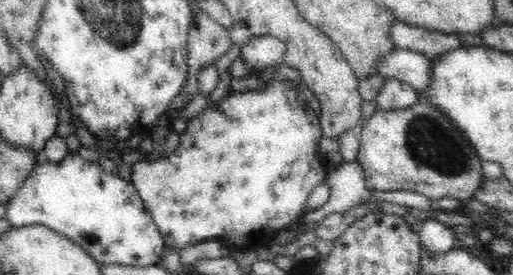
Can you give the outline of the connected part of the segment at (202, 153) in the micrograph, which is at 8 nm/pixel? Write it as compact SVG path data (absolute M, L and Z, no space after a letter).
M267 80L265 90L233 92L214 105L208 105L199 116L191 117L187 130L180 136L179 148L170 155L151 163L142 156L143 160L130 166L131 184L138 190L169 247L179 250L211 238L227 245L227 238L231 240L233 236L251 238L253 234L275 234L291 226L307 211L307 200L313 188L326 182L328 170L319 153L319 142L323 138L320 118L295 85L285 80Z

